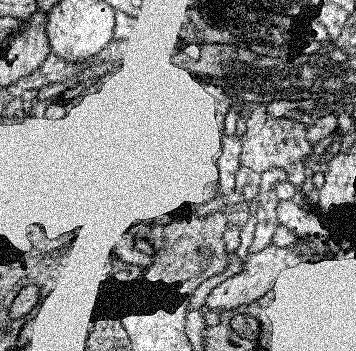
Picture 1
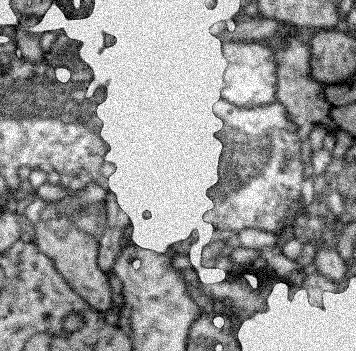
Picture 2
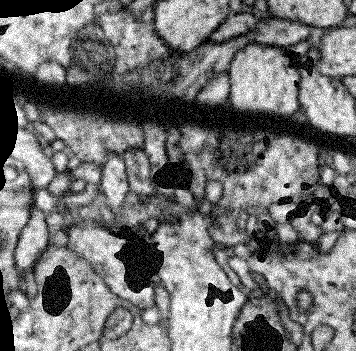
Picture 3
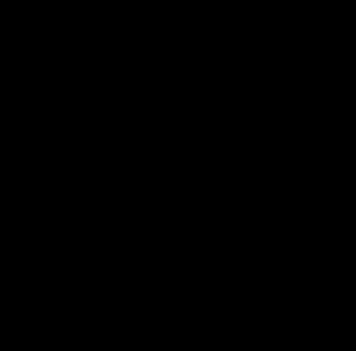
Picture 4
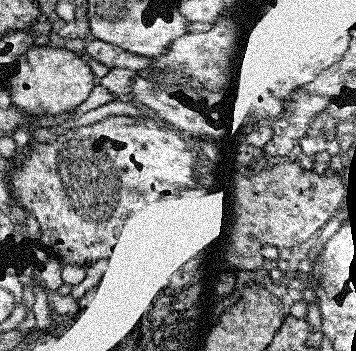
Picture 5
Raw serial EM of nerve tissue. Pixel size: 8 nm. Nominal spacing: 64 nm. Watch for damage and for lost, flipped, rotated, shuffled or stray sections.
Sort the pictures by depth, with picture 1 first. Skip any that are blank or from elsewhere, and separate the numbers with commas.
1, 3, 2, 5

